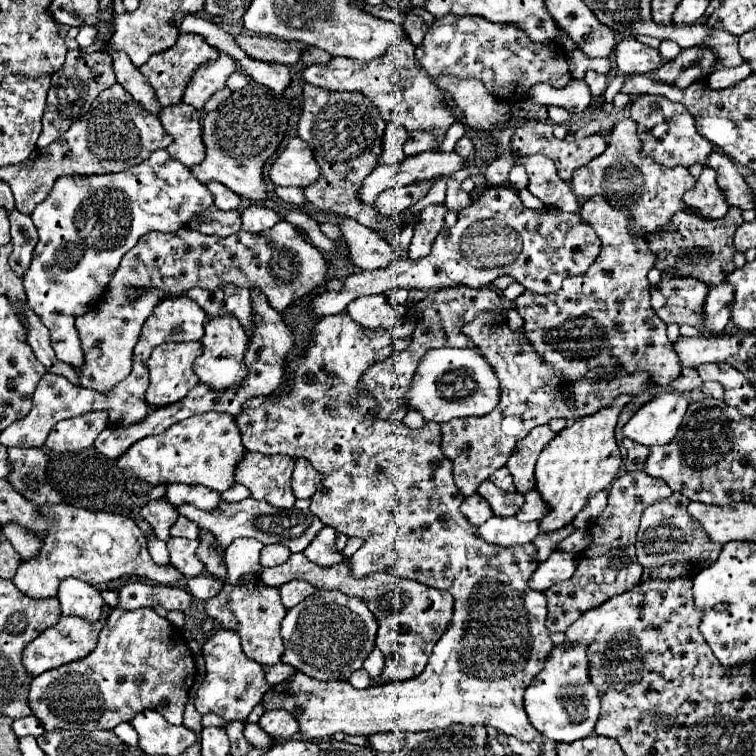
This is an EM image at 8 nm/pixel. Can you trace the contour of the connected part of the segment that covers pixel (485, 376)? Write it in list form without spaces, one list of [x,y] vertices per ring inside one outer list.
[[[433,348],[421,358],[415,370],[409,392],[405,394],[405,404],[411,410],[421,412],[427,422],[449,422],[463,416],[489,414],[501,398],[499,380],[487,360],[471,348]]]

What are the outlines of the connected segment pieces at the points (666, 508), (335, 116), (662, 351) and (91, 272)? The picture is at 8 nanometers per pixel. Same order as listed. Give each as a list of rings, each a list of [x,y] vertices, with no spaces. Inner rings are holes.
[[[673,492],[665,502],[655,502],[641,516],[641,526],[637,532],[637,558],[643,566],[643,580],[669,580],[669,578],[693,578],[705,566],[713,564],[719,558],[721,546],[709,542],[705,530],[699,522],[689,516],[687,504],[691,500],[683,494]]]
[[[305,84],[303,96],[305,100],[299,120],[299,136],[311,146],[321,166],[321,178],[313,186],[305,188],[307,200],[323,212],[348,216],[377,232],[383,230],[387,232],[387,240],[393,242],[393,238],[403,230],[403,218],[401,222],[395,222],[394,218],[381,216],[373,206],[363,206],[357,200],[357,188],[377,166],[377,160],[383,152],[387,122],[381,118],[381,114],[377,114],[377,106],[373,106],[365,94],[329,92],[321,90],[319,86]]]
[[[589,198],[579,214],[581,218],[597,232],[601,238],[601,254],[599,258],[589,266],[585,274],[565,278],[563,288],[557,290],[557,294],[533,294],[525,292],[519,296],[517,312],[525,322],[525,334],[531,340],[533,348],[543,356],[545,362],[553,364],[567,380],[577,380],[585,376],[587,372],[605,374],[609,370],[615,370],[617,366],[623,366],[627,372],[635,370],[647,370],[657,386],[667,386],[681,374],[681,362],[677,358],[677,352],[673,350],[669,338],[667,338],[667,324],[653,314],[653,308],[649,304],[649,280],[647,272],[655,266],[655,256],[647,246],[645,238],[637,238],[637,234],[631,232],[629,210],[617,210],[605,202],[605,198]]]
[[[155,150],[155,154],[151,154],[145,162],[141,162],[141,164],[129,168],[129,170],[121,170],[121,172],[117,172],[117,174],[61,176],[61,178],[57,178],[57,182],[55,182],[53,190],[49,192],[49,196],[47,196],[41,204],[37,204],[35,210],[33,210],[33,214],[31,214],[33,224],[37,226],[37,232],[39,232],[39,240],[37,240],[37,246],[35,246],[35,252],[33,252],[33,262],[31,262],[29,270],[25,272],[23,286],[25,286],[27,300],[29,300],[29,308],[31,308],[31,310],[41,318],[41,322],[49,328],[49,332],[51,332],[51,346],[53,346],[53,350],[55,350],[55,354],[57,354],[57,358],[59,358],[61,362],[71,364],[73,368],[81,368],[81,366],[85,364],[83,354],[81,354],[79,334],[77,334],[77,328],[75,328],[75,318],[87,314],[89,310],[93,310],[93,306],[97,304],[99,296],[105,292],[107,282],[111,282],[111,278],[113,278],[113,274],[115,274],[115,270],[117,270],[117,266],[121,264],[121,258],[125,256],[125,252],[129,252],[129,250],[139,242],[139,238],[145,236],[145,234],[149,234],[149,232],[155,232],[155,230],[159,230],[159,232],[175,232],[175,230],[183,228],[183,226],[189,222],[191,216],[195,216],[195,214],[207,210],[211,204],[213,204],[213,194],[209,192],[209,188],[207,188],[205,184],[197,182],[197,178],[193,178],[193,172],[191,172],[189,168],[185,168],[185,166],[181,166],[181,162],[169,158],[169,152],[167,152],[167,150]]]

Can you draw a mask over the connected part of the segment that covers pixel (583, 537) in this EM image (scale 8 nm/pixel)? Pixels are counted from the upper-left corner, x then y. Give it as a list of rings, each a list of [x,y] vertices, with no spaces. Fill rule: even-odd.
[[[573,530],[565,540],[561,540],[557,544],[557,552],[573,552],[579,554],[581,550],[585,550],[585,546],[589,546],[589,534],[585,530]]]

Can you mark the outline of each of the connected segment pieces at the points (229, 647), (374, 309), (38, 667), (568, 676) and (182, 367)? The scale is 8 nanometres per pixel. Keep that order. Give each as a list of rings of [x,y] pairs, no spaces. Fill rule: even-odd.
[[[217,630],[213,636],[209,636],[203,642],[203,658],[207,662],[207,674],[205,682],[197,692],[195,698],[195,708],[199,714],[219,714],[225,720],[241,720],[245,722],[249,712],[261,702],[263,694],[271,688],[265,682],[265,672],[263,666],[247,658],[241,650],[239,638],[231,630]]]
[[[361,296],[349,302],[347,314],[365,328],[401,326],[405,312],[395,310],[385,296]]]
[[[63,616],[55,626],[47,628],[45,632],[41,632],[23,652],[23,664],[27,668],[27,672],[31,676],[39,676],[41,672],[47,672],[47,670],[53,670],[57,666],[63,666],[63,664],[69,664],[69,662],[77,662],[81,658],[85,658],[87,654],[91,654],[97,646],[97,638],[99,638],[99,632],[101,628],[105,626],[105,618],[95,622],[95,624],[89,624],[87,620],[83,618],[77,618],[77,616]]]
[[[557,644],[537,678],[525,690],[525,712],[535,730],[555,742],[575,742],[593,732],[599,718],[599,694],[589,678],[587,650],[581,644]]]
[[[185,342],[185,344],[161,344],[157,346],[149,360],[145,362],[149,370],[149,388],[145,394],[145,400],[153,408],[161,408],[173,402],[179,402],[185,398],[185,394],[199,382],[199,378],[193,374],[193,362],[201,356],[201,342]]]

